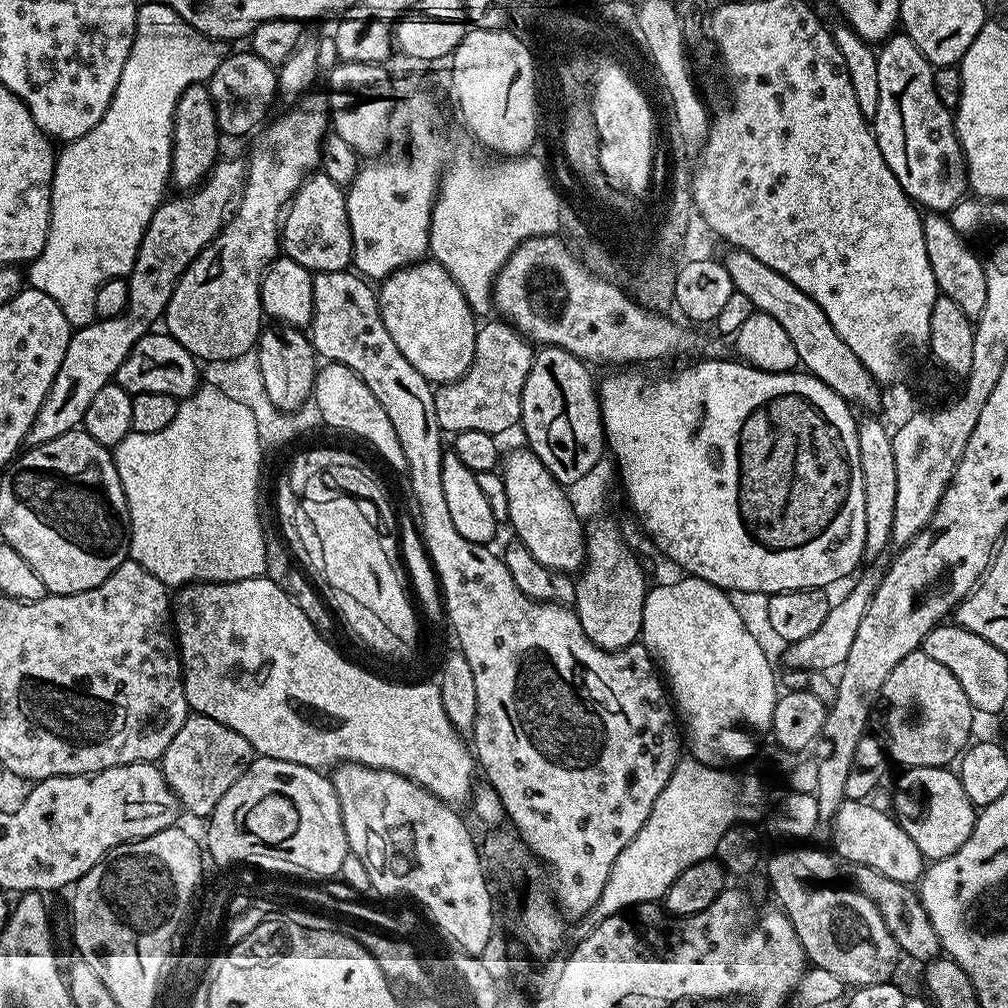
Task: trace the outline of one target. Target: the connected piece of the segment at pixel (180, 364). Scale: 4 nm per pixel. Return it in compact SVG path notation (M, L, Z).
M149 331L130 350L130 354L118 366L114 377L115 383L121 384L130 393L153 392L154 394L170 394L177 398L192 395L201 387L200 368L195 356L191 356L173 336L163 331Z

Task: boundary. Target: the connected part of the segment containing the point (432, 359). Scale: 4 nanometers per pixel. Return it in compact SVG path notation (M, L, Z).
M421 262L398 270L393 276L387 276L379 285L378 299L382 322L386 322L390 338L394 338L394 346L398 346L402 354L406 354L406 362L410 362L414 370L421 372L436 386L449 384L462 378L462 374L466 374L474 359L478 320L466 302L458 282L450 278L450 274L443 266L435 262Z

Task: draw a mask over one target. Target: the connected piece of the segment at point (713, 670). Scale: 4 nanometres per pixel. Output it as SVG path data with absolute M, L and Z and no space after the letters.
M689 575L674 585L649 587L642 606L640 640L657 669L666 677L666 688L682 721L687 743L688 740L692 743L691 755L713 766L728 762L724 760L746 759L756 748L756 735L767 733L772 727L778 676L772 673L763 643L746 630L746 623L732 605L731 595L725 589Z

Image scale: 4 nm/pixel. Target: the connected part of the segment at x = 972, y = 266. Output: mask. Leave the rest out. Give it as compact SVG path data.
M928 214L923 217L923 221L926 258L930 258L930 266L934 270L939 295L958 302L958 306L962 306L962 314L976 318L986 303L985 261L981 258L979 260L964 245L965 237L951 225L947 215Z

